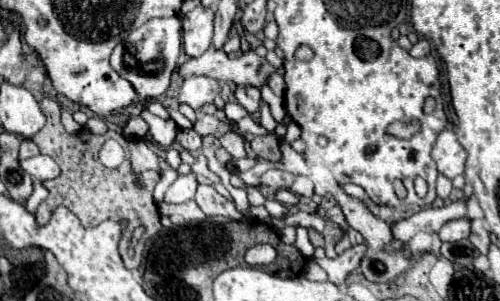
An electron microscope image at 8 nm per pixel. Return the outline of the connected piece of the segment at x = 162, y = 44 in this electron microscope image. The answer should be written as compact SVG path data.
M176 16L152 18L140 28L136 28L124 42L120 42L114 48L110 56L110 64L122 78L132 82L134 90L142 100L148 100L166 92L170 84L170 76L178 64L180 48L182 48L182 28L178 18Z

